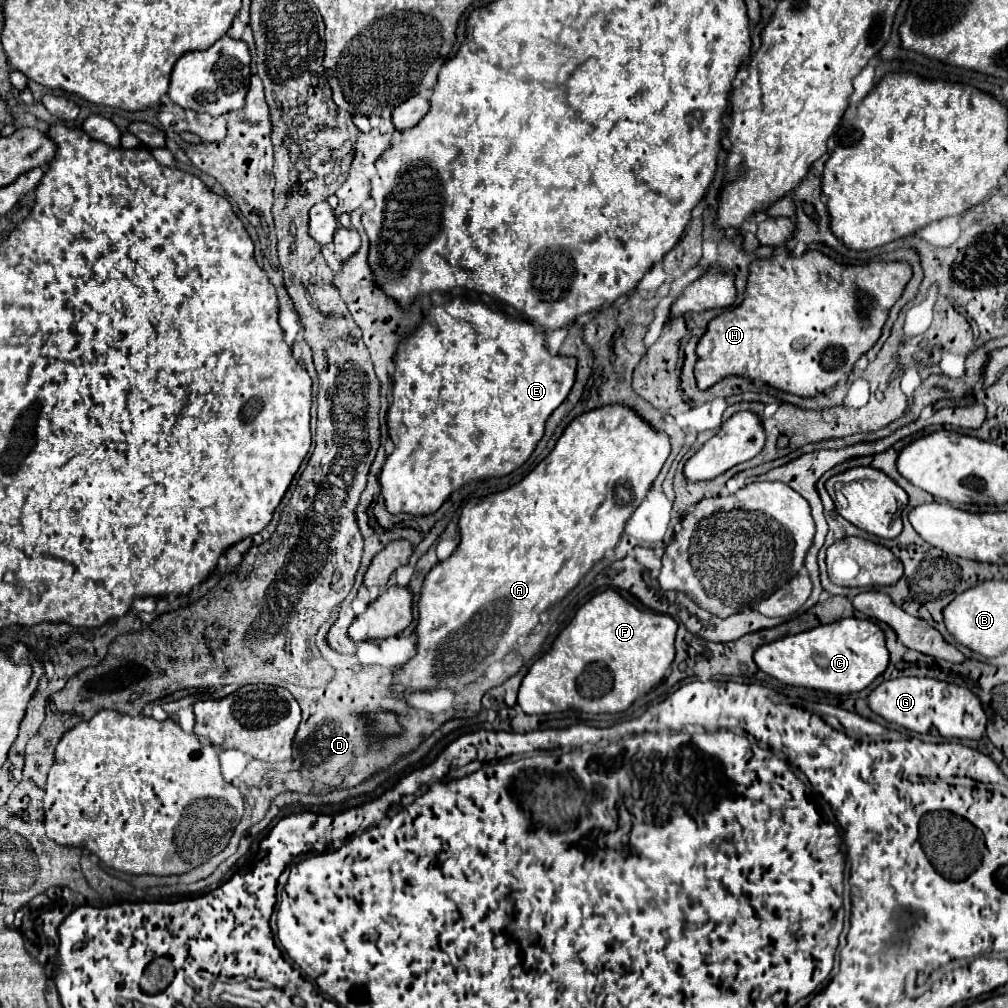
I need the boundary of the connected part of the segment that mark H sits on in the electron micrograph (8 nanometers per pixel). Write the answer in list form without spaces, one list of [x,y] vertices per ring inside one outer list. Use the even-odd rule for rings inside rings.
[[[782,246],[776,248],[772,258],[756,260],[750,266],[744,302],[738,308],[718,314],[708,324],[706,334],[700,338],[696,350],[698,362],[694,368],[698,388],[708,390],[728,376],[746,376],[802,398],[818,396],[848,376],[854,368],[854,362],[876,344],[888,310],[900,298],[910,276],[912,268],[906,262],[842,266],[816,250],[794,256]]]

